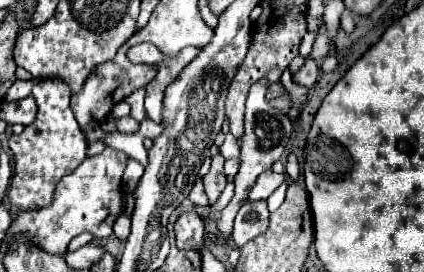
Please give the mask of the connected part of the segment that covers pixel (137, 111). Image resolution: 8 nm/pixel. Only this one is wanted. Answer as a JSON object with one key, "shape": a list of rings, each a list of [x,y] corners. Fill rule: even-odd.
{"shape":[[[144,87],[142,89],[136,89],[128,99],[126,99],[126,103],[130,103],[130,107],[132,107],[132,117],[136,119],[136,121],[142,121],[144,117],[146,117],[146,113],[144,113]]]}

